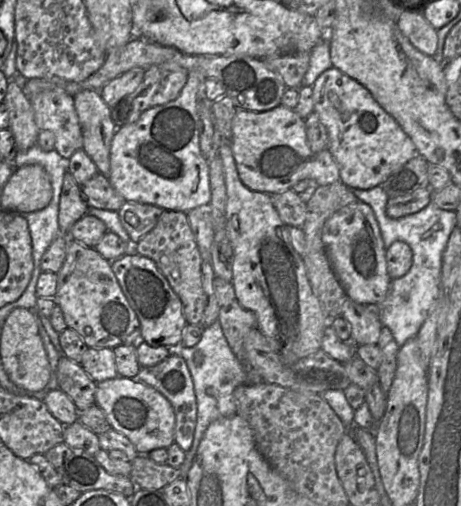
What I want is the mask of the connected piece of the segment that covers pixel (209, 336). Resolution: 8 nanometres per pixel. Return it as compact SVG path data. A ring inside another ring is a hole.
M219 320L208 327L204 327L201 340L195 346L185 347L179 345L172 347L170 348L170 354L172 353L181 356L186 361L192 376L197 400L197 421L194 440L191 448L185 452L185 460L179 467L181 478L186 479L208 426L215 420L236 414L237 407L233 392L237 386L253 381L253 379L231 350Z

